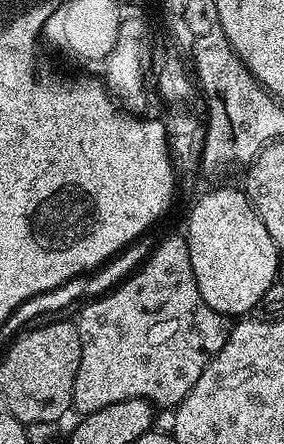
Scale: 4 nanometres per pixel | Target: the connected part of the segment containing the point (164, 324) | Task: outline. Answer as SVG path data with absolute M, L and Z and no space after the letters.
M185 236L163 239L157 251L154 249L139 269L116 289L96 300L86 301L81 307L81 315L75 318L81 341L81 359L79 372L75 372L72 405L72 409L78 410L81 416L99 412L99 408L107 408L107 404L119 404L119 400L136 398L147 400L157 408L175 408L187 392L195 388L195 380L203 376L203 368L207 368L219 348L227 344L231 329L230 319L215 312L215 308L203 300L203 292L199 292L199 284L191 268L189 240Z

